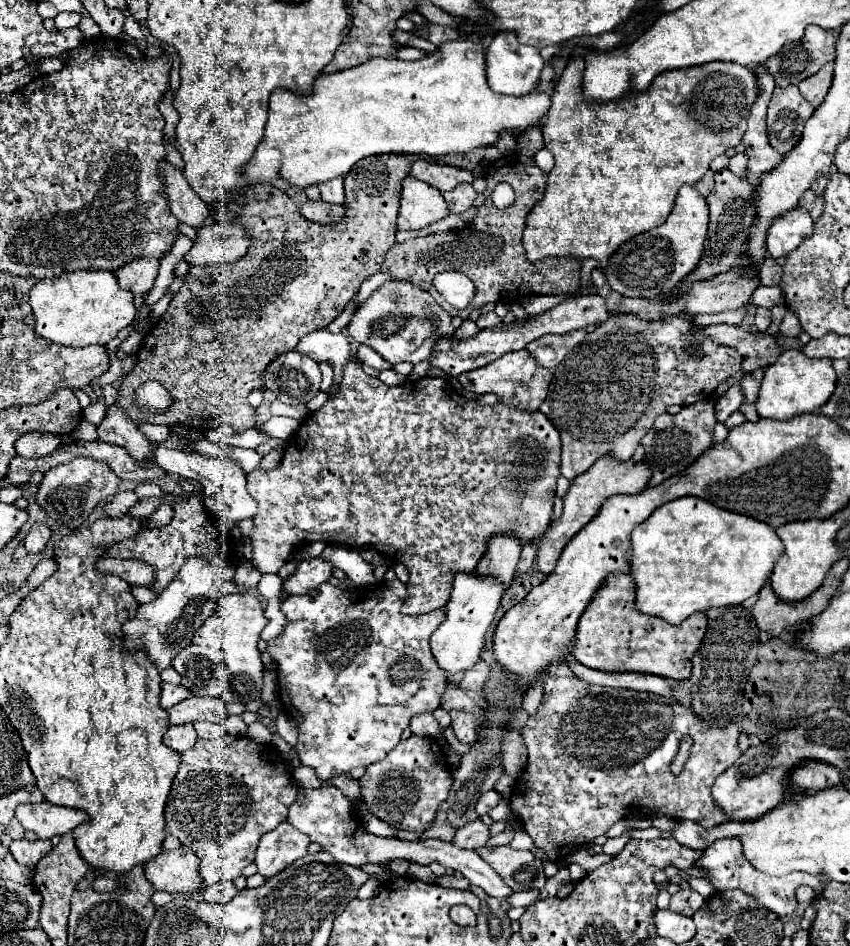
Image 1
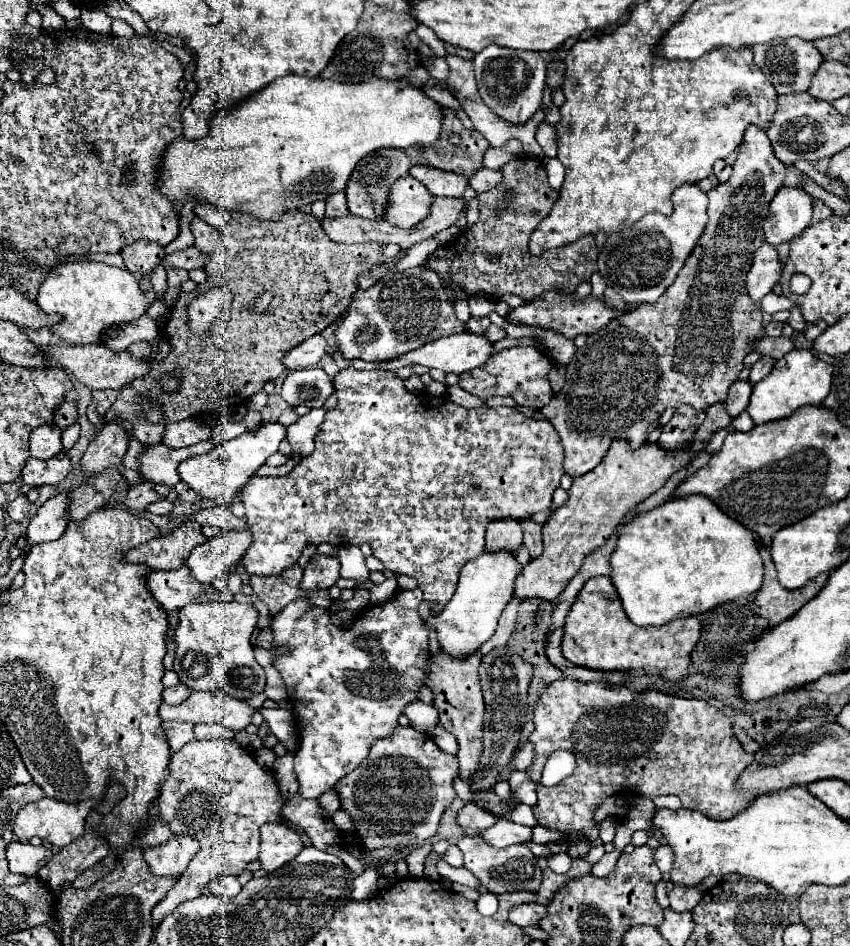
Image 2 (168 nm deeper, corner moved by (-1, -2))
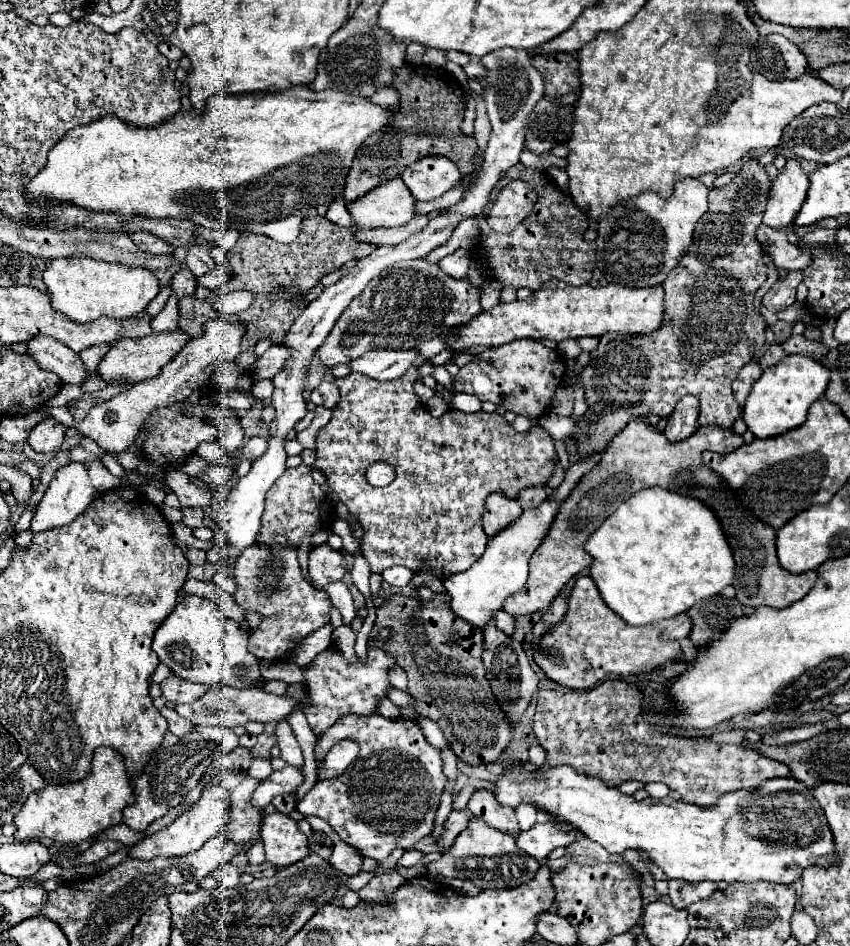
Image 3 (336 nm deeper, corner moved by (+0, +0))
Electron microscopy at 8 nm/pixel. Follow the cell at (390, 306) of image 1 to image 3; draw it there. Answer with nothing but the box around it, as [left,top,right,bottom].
[318,260,482,368]

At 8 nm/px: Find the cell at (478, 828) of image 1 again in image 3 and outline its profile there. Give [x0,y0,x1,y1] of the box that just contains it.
[516,822,576,860]

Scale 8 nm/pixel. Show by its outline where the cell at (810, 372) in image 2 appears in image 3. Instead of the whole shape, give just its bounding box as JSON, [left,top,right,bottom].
[742,356,830,438]

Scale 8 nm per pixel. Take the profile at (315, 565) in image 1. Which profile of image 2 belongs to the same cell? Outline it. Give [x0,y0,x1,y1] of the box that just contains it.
[299,554,339,592]

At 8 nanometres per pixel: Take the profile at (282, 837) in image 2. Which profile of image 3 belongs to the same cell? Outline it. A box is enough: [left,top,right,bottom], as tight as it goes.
[262,812,308,866]

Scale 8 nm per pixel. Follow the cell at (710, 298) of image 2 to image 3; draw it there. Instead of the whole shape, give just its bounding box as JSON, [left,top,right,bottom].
[576,160,770,456]

